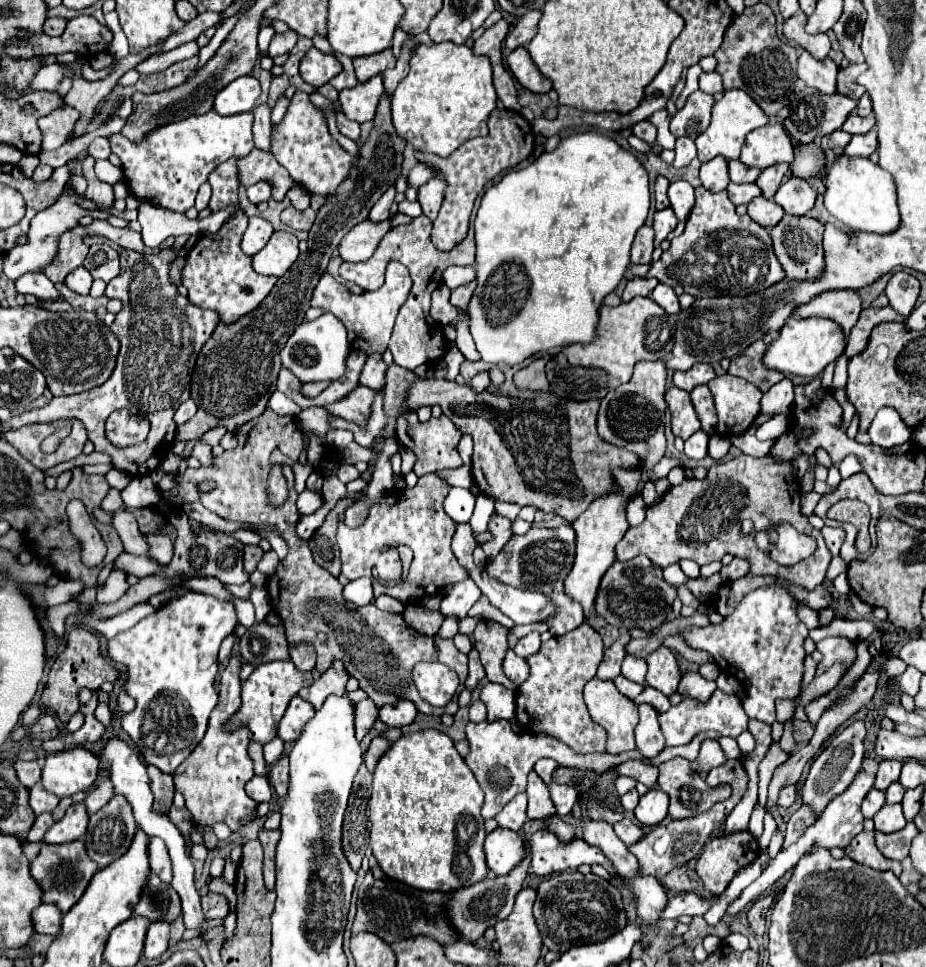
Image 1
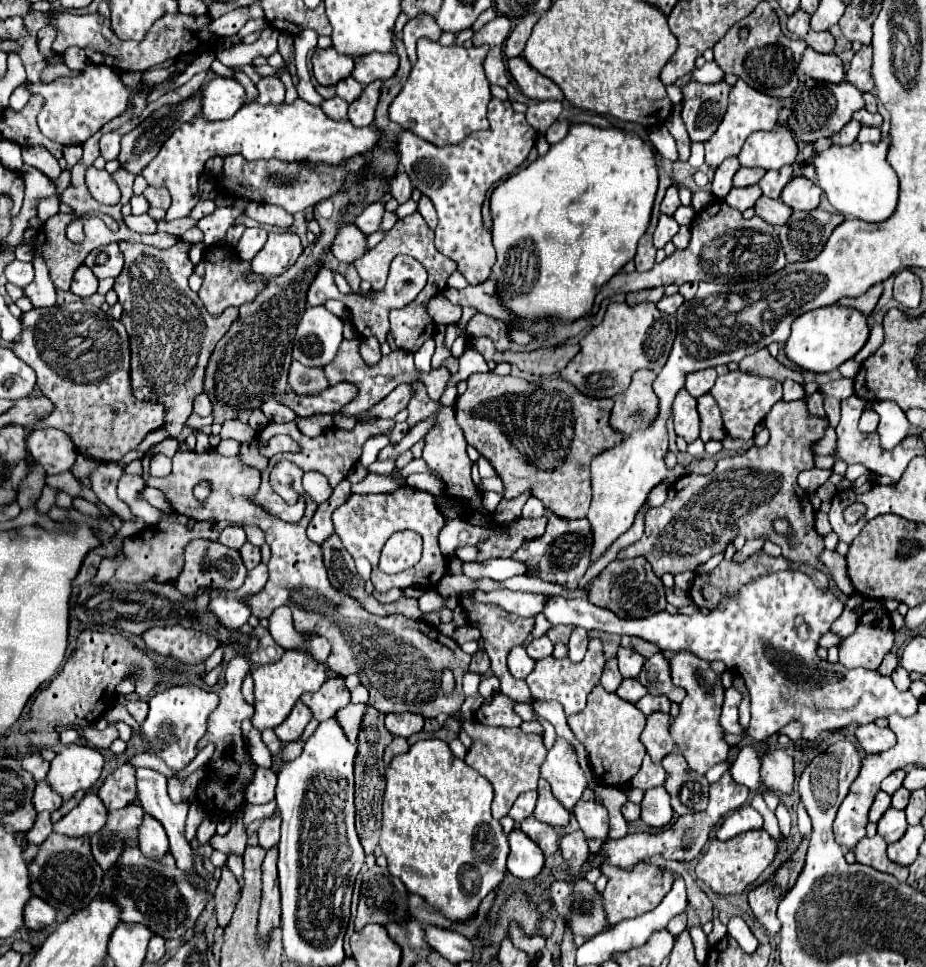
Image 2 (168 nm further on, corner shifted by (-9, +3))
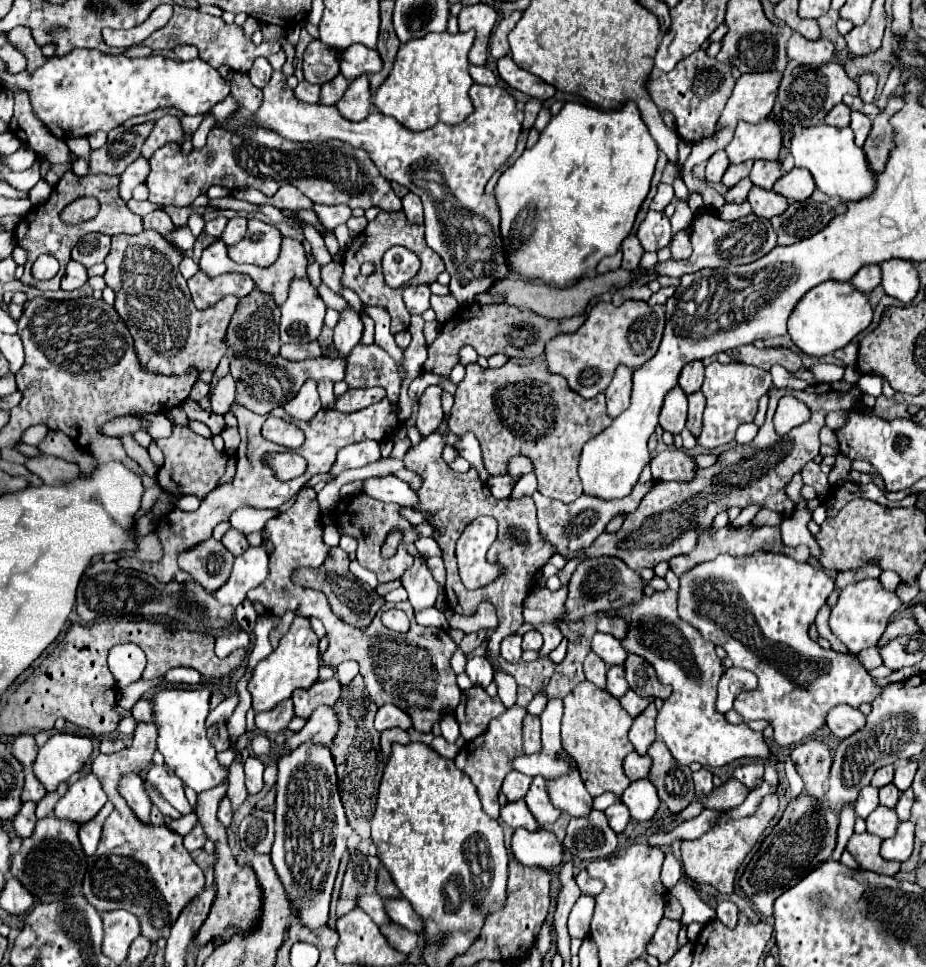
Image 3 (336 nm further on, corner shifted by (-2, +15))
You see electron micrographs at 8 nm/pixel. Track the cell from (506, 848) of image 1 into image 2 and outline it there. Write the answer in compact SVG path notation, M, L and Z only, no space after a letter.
M520 828L508 834L508 844L508 872L518 878L536 878L544 868L544 854L540 846L532 842Z

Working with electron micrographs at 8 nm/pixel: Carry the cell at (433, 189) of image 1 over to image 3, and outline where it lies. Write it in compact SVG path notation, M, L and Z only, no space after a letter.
M407 194L403 198L403 212L407 216L409 222L413 224L423 224L423 208L421 208L421 200L415 194Z

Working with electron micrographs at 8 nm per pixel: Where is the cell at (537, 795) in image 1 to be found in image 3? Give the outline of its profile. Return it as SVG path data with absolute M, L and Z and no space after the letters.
M535 776L533 784L529 788L529 792L523 798L531 810L531 814L535 816L539 826L545 826L545 822L555 822L561 814L561 810L557 810L549 796L547 796L547 788L545 788L545 778L543 776Z

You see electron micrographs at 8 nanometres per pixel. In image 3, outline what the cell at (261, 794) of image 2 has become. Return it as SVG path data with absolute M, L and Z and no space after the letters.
M257 758L245 760L245 784L249 794L257 794L263 788L263 764Z

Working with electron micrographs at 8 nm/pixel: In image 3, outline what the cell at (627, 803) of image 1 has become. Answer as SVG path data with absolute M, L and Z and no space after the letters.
M621 802L609 806L609 808L605 810L605 816L607 816L609 826L613 828L615 834L621 834L621 832L625 830L627 822L629 822L629 810L627 810L625 804L621 804Z

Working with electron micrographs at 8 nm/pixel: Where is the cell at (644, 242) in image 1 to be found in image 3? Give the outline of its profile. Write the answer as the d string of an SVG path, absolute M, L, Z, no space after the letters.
M627 236L621 244L621 250L623 250L623 264L621 268L625 270L635 270L639 266L639 260L643 256L643 248L637 240L637 236Z

